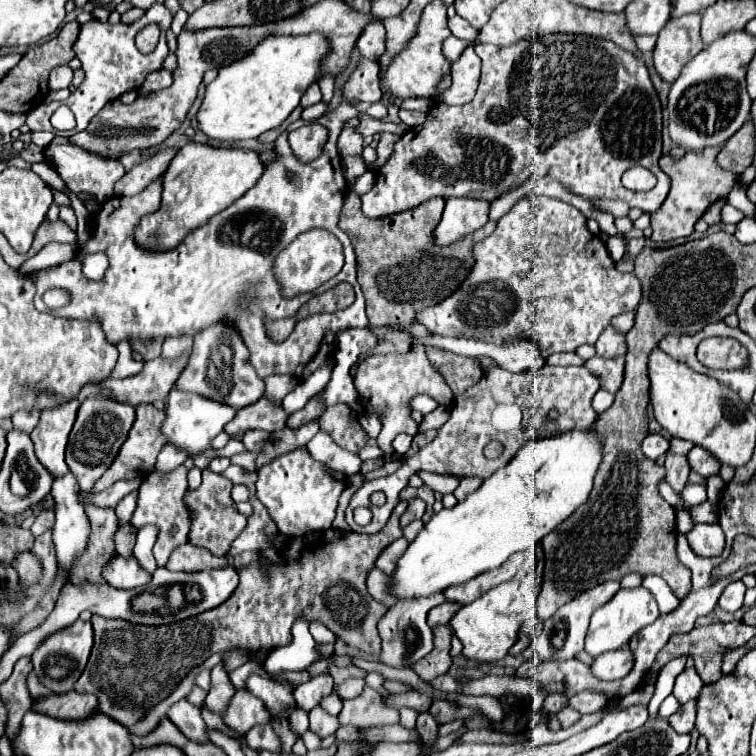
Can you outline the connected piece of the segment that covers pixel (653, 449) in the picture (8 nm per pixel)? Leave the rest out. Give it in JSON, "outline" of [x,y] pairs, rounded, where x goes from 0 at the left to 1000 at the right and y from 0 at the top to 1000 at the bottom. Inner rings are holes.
{"outline":[[[860,573],[860,575],[849,583],[849,597],[852,597],[852,602],[854,602],[857,607],[862,607],[862,610],[868,610],[873,602],[878,602],[878,599],[884,597],[884,591],[886,591],[884,581],[878,581],[878,578],[870,575],[870,573]]]}

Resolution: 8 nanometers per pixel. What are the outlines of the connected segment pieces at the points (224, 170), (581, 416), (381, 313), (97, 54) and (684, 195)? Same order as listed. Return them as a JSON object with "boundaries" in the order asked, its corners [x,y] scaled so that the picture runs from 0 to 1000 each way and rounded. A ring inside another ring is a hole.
{"boundaries":[[[[251,187],[235,200],[217,229],[217,255],[212,279],[193,284],[180,300],[180,321],[198,332],[225,332],[241,321],[243,311],[275,295],[278,287],[304,274],[347,234],[349,218],[339,200],[312,194],[280,194]]],[[[720,483],[712,491],[693,493],[675,493],[661,485],[643,485],[638,491],[638,501],[627,512],[601,525],[593,557],[579,567],[579,575],[566,589],[561,589],[553,599],[540,604],[519,628],[479,639],[479,644],[463,660],[463,668],[458,673],[458,692],[471,705],[500,705],[511,694],[519,673],[526,668],[529,663],[526,652],[540,642],[540,634],[553,623],[643,634],[656,620],[667,618],[698,581],[730,578],[757,567],[783,565],[791,549],[786,546],[780,533],[791,515],[794,515],[791,501],[775,485]],[[728,541],[738,544],[735,557],[725,554]],[[648,583],[661,583],[667,589],[667,597],[659,607],[643,607],[638,599]],[[495,649],[505,649],[511,655],[511,665],[505,671],[495,671],[489,665],[489,655]],[[471,671],[487,671],[492,676],[495,684],[489,694],[476,697],[466,689],[466,676]]],[[[460,253],[455,261],[455,274],[450,279],[450,303],[463,313],[468,335],[471,335],[471,348],[474,348],[474,374],[479,380],[479,388],[484,393],[484,414],[489,422],[492,433],[508,433],[513,427],[529,427],[529,430],[545,430],[548,427],[548,417],[561,409],[569,406],[574,401],[582,401],[585,396],[590,396],[598,385],[603,385],[608,380],[608,374],[616,369],[622,353],[624,353],[624,337],[622,329],[630,319],[646,313],[653,300],[656,292],[646,292],[635,306],[611,313],[606,321],[598,324],[574,324],[574,303],[577,295],[582,292],[587,279],[587,263],[577,261],[577,263],[566,263],[566,269],[545,276],[545,279],[534,279],[529,284],[513,284],[508,290],[487,290],[479,284],[476,276],[476,258],[471,258],[468,253]]],[[[206,4],[193,15],[193,20],[188,25],[183,25],[180,30],[172,30],[172,33],[164,33],[164,30],[148,33],[148,30],[135,30],[135,28],[119,28],[119,30],[108,33],[98,67],[101,67],[101,75],[108,81],[108,91],[111,91],[114,102],[106,110],[106,115],[85,134],[87,139],[93,139],[95,149],[101,152],[101,168],[95,173],[74,173],[74,179],[93,181],[98,176],[111,173],[116,168],[116,163],[122,160],[122,155],[127,155],[127,149],[135,147],[135,142],[140,136],[156,131],[167,120],[185,118],[193,99],[198,99],[201,94],[212,94],[214,83],[222,73],[220,38],[225,36],[225,30],[228,30],[228,17],[217,7]],[[198,30],[206,30],[212,36],[212,54],[209,54],[209,62],[204,70],[188,73],[177,60],[177,49],[185,38],[190,38]]],[[[934,194],[931,200],[910,200],[905,208],[892,210],[886,205],[876,205],[873,221],[881,226],[881,231],[889,237],[889,250],[876,269],[876,274],[865,282],[860,282],[860,298],[862,298],[862,321],[873,324],[878,319],[889,319],[897,313],[910,313],[918,308],[921,292],[931,284],[931,279],[950,263],[963,261],[963,255],[976,242],[976,231],[955,224],[947,216],[947,205],[952,194]]]]}

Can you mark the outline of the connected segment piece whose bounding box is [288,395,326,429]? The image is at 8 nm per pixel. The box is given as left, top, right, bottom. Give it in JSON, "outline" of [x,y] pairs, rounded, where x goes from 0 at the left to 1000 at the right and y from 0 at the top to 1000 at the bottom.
{"outline":[[[418,522],[415,528],[410,528],[410,530],[405,533],[402,541],[397,541],[397,544],[392,544],[392,546],[384,549],[381,565],[389,565],[389,567],[392,567],[392,565],[399,565],[399,562],[405,562],[405,560],[410,560],[410,557],[418,557],[418,554],[429,546],[429,541],[431,541],[431,536],[426,533],[423,522]]]}

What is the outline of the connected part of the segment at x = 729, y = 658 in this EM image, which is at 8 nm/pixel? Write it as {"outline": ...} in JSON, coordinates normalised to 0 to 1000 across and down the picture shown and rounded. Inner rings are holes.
{"outline":[[[987,853],[979,856],[979,858],[971,858],[971,861],[966,861],[966,864],[960,864],[960,866],[958,866],[958,874],[955,874],[955,890],[958,890],[958,893],[971,890],[974,877],[976,877],[987,864],[989,864],[989,856],[987,856]]]}

